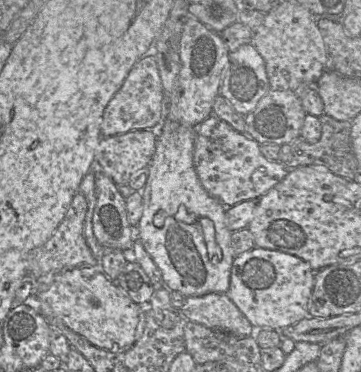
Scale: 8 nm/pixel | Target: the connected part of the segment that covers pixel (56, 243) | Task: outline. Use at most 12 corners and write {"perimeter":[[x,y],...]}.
{"perimeter":[[77,191],[50,239],[29,253],[35,286],[98,265],[84,237],[86,198]]}

